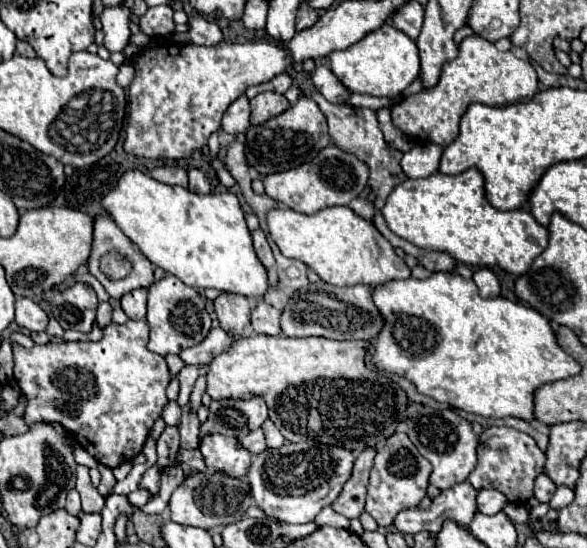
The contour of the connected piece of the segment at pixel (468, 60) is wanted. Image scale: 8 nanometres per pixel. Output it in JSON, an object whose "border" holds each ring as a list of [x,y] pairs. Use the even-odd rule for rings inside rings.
{"border":[[[471,36],[459,44],[457,58],[449,60],[443,66],[439,84],[431,90],[421,90],[413,96],[407,96],[401,104],[397,104],[391,110],[391,116],[395,126],[405,134],[421,140],[433,140],[441,146],[449,146],[459,136],[459,122],[465,116],[469,104],[513,104],[519,100],[533,98],[537,90],[539,78],[529,60],[521,60],[509,50],[497,50],[495,44],[485,38]]]}

